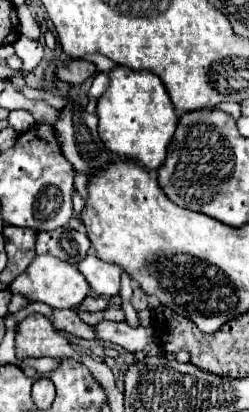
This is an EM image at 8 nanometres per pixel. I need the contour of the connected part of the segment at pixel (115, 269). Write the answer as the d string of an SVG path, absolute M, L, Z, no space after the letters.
M92 252L78 264L78 270L84 274L92 292L98 296L116 296L120 292L120 266L98 260Z

